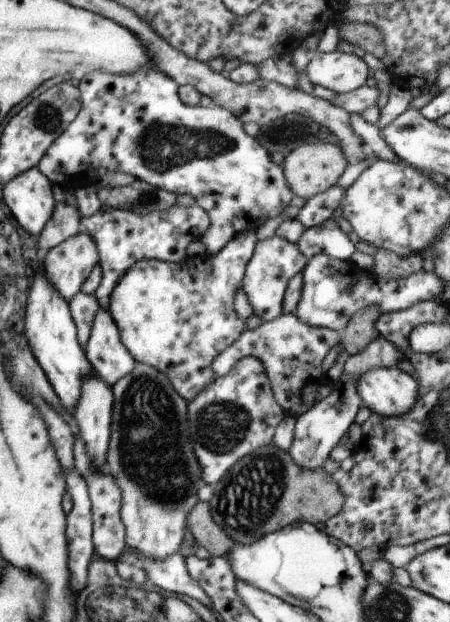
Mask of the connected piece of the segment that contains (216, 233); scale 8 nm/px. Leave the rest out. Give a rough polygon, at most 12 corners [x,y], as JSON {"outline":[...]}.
{"outline":[[151,68],[88,72],[38,162],[189,194],[215,256],[291,189],[239,118]]}

